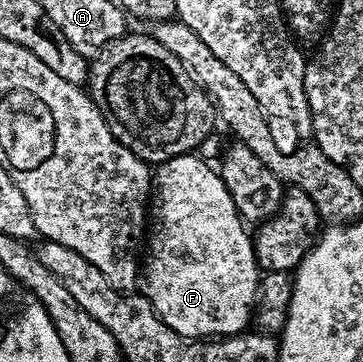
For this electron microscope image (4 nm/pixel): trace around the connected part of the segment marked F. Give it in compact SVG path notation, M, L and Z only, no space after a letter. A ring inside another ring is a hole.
M195 152L178 154L176 158L170 158L168 162L160 162L153 170L153 217L149 222L149 242L155 247L151 250L151 259L146 259L145 273L142 275L141 290L147 299L151 302L151 307L157 311L159 318L173 332L177 332L182 338L192 340L214 340L216 338L225 338L232 334L241 334L248 329L249 323L253 318L253 307L255 305L255 296L259 293L259 280L261 271L259 265L255 263L255 243L252 235L247 234L248 227L242 218L239 217L237 208L229 196L229 192L223 183L223 177L219 175L218 169L208 159Z

